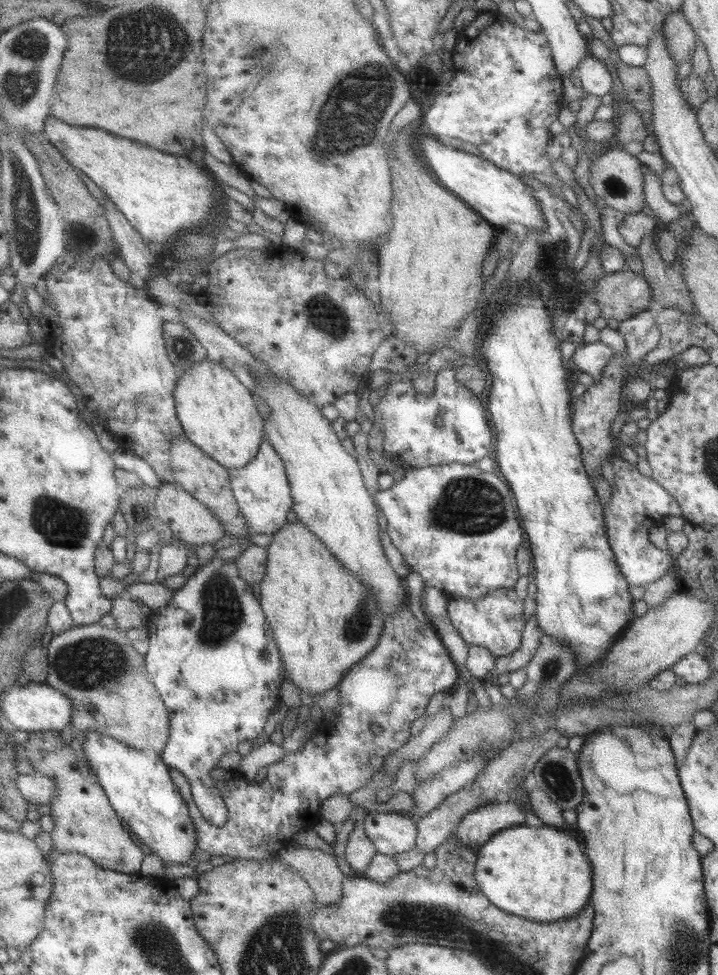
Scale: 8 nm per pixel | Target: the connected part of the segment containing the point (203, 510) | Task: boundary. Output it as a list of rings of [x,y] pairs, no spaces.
[[[176,482],[165,483],[158,489],[154,507],[159,521],[165,523],[172,530],[173,536],[184,543],[190,543],[194,546],[215,544],[226,535],[217,516]]]

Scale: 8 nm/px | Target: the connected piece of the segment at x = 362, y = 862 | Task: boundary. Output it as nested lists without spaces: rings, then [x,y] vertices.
[[[360,806],[355,807],[356,825],[348,838],[345,848],[345,860],[351,864],[351,868],[357,875],[363,876],[370,863],[376,856],[377,850],[374,843],[368,838],[365,831],[365,817],[367,812]]]

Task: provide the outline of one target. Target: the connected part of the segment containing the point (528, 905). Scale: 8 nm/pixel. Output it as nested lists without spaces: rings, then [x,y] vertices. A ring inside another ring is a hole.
[[[522,824],[502,829],[476,849],[476,883],[491,904],[510,915],[540,922],[574,918],[588,906],[594,886],[593,868],[579,841],[580,837],[575,834],[568,834],[550,825],[535,828]]]

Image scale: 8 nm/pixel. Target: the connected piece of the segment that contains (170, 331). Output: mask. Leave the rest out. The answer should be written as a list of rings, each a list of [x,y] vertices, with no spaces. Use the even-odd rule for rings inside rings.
[[[165,319],[163,323],[169,359],[179,371],[188,370],[195,362],[202,362],[207,358],[202,343],[182,321]]]

